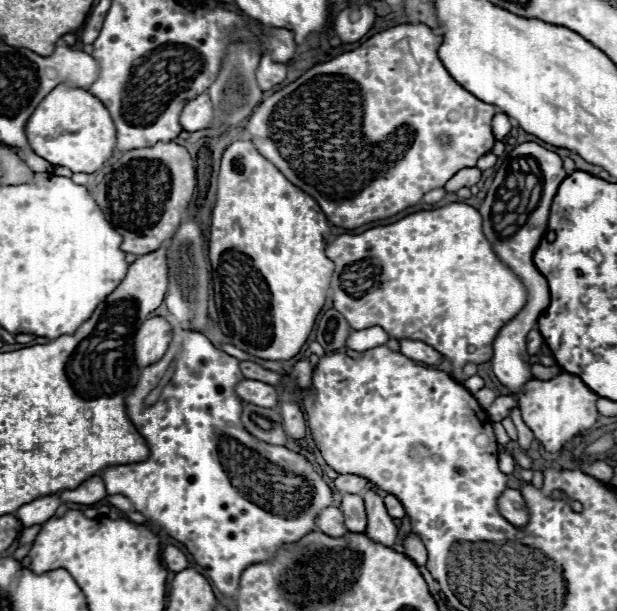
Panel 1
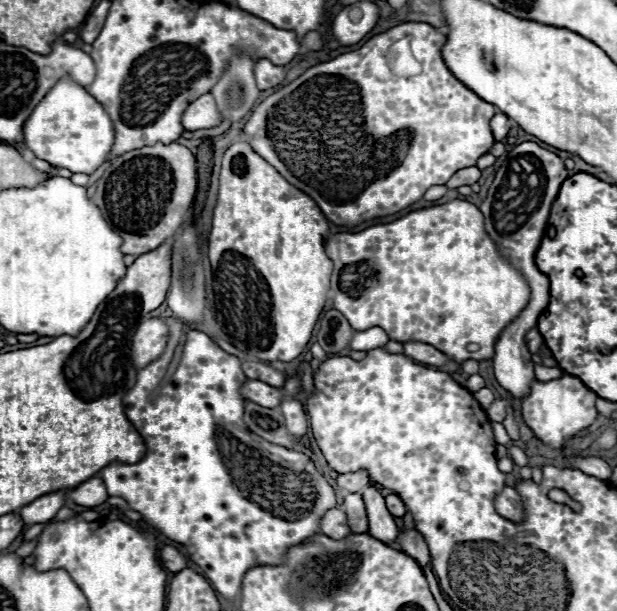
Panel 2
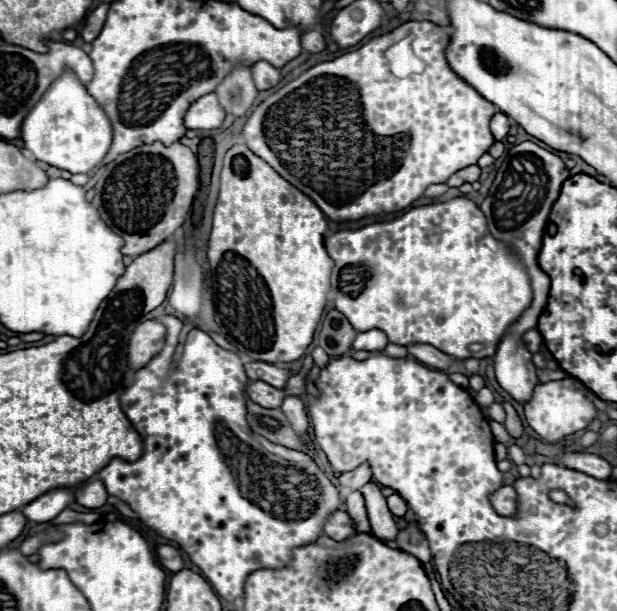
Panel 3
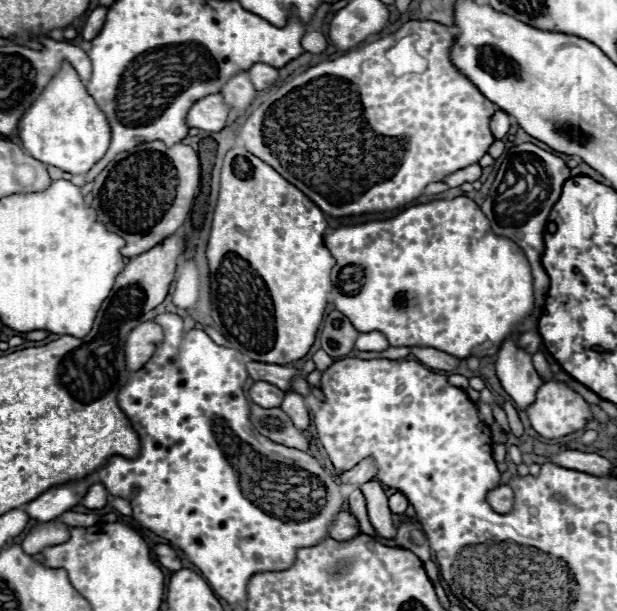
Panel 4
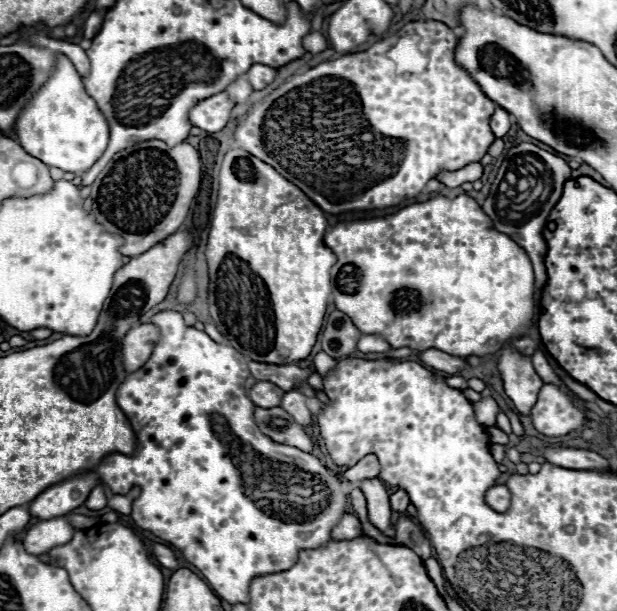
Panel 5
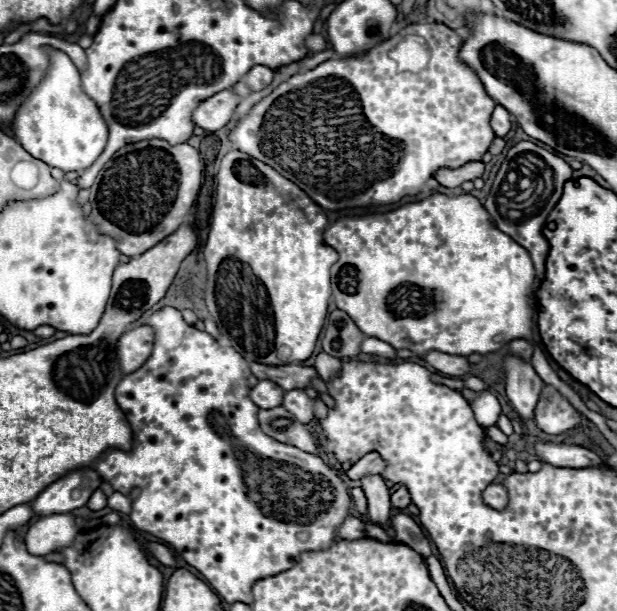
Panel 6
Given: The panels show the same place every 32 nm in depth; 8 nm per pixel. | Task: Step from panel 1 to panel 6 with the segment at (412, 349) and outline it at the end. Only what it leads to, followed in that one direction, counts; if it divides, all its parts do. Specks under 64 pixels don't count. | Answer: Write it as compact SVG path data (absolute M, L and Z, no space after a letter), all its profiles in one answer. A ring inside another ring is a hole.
M436 350L428 352L424 356L424 362L448 376L462 376L470 370L470 362L464 356L450 356L450 354L436 352Z

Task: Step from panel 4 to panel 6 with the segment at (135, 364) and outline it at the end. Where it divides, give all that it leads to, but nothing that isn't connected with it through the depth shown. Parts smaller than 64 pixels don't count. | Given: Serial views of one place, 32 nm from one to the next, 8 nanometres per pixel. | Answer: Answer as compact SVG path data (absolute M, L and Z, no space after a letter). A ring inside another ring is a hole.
M138 326L118 340L118 360L124 374L138 370L148 360L154 340L156 332L152 330L152 326Z

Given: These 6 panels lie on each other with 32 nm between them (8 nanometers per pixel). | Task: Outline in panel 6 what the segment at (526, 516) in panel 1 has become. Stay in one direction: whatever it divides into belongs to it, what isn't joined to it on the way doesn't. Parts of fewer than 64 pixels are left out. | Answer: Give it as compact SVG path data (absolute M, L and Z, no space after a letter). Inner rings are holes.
M490 484L484 490L482 498L494 510L504 510L508 506L508 492L506 492L506 488L502 484Z

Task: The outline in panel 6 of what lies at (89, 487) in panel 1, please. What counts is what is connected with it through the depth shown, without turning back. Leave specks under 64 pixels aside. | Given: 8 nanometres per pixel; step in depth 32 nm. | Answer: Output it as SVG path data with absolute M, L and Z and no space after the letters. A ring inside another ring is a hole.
M100 488L94 490L86 506L88 506L90 510L102 510L102 508L106 508L106 496L104 496L104 492L102 492Z

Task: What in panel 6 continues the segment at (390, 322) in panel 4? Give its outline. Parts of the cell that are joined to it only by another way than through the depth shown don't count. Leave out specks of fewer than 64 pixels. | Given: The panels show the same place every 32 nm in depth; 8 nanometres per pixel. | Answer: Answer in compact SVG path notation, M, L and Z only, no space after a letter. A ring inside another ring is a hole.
M432 194L422 202L406 204L388 214L340 218L324 232L324 242L338 252L338 262L332 266L332 294L338 310L344 310L366 336L376 336L396 350L408 348L418 356L430 350L460 356L490 354L500 350L500 342L504 348L514 338L532 336L534 266L530 254L508 234L496 230L490 214L470 194L454 198ZM422 290L436 298L436 306L424 318L406 318L422 314L428 306L430 298Z

